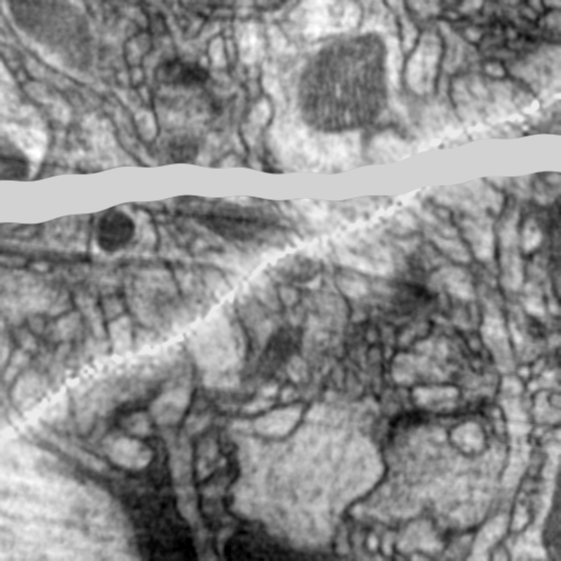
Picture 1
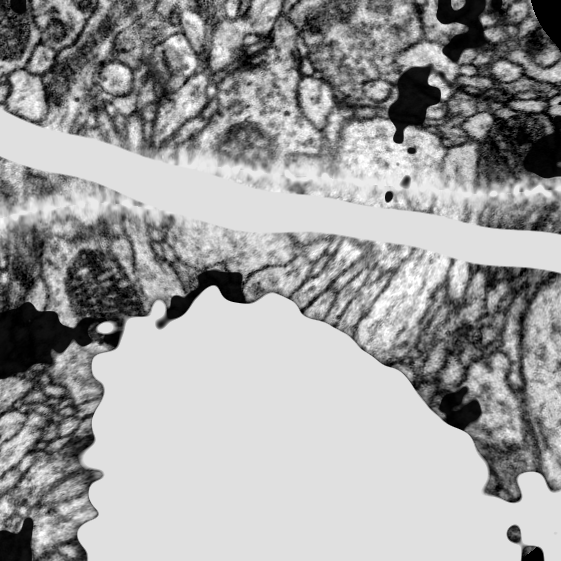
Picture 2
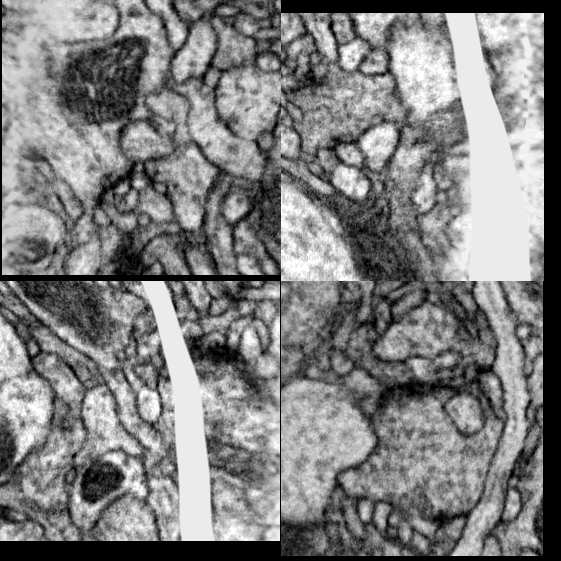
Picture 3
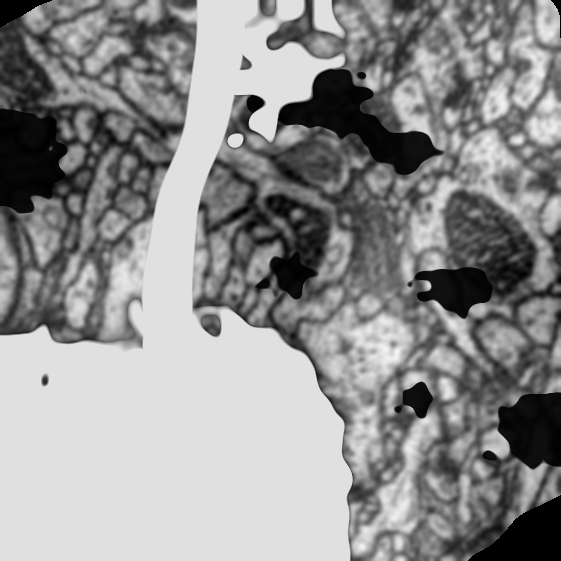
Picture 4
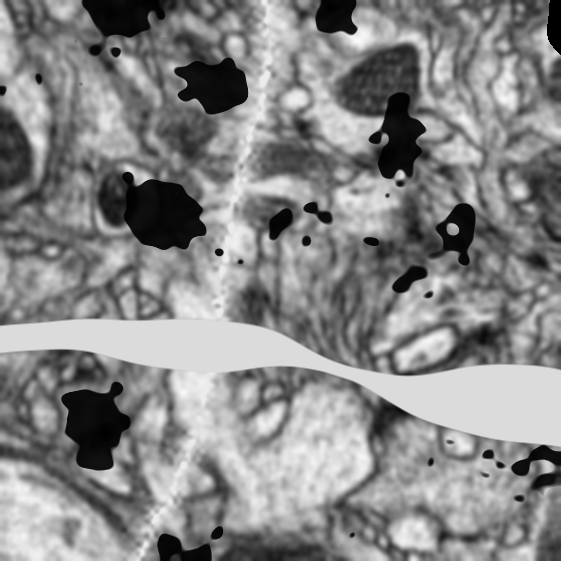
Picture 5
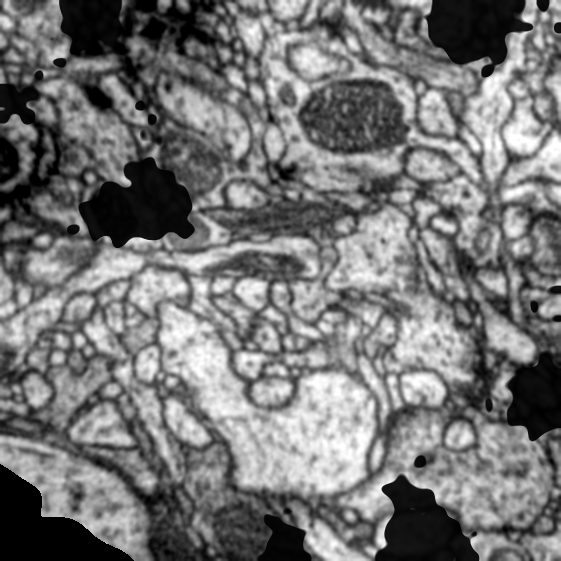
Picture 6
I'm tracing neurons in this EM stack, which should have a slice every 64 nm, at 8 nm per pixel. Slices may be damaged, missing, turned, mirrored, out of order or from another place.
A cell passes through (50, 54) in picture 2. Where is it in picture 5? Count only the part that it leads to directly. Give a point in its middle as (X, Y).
(544, 121)

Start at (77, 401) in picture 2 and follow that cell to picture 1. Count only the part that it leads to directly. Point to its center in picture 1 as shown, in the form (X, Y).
(325, 106)

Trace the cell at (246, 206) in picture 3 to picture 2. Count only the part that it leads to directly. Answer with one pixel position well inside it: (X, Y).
(115, 78)

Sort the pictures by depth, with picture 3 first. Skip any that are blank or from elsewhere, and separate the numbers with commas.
3, 1, 5, 6, 4, 2

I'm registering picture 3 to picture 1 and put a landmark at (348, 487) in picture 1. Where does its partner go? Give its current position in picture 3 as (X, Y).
(338, 456)

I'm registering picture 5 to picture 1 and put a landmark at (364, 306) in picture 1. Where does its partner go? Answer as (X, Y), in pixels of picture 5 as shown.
(350, 250)

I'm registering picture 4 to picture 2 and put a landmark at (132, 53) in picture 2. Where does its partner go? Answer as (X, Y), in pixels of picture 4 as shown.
(487, 477)

